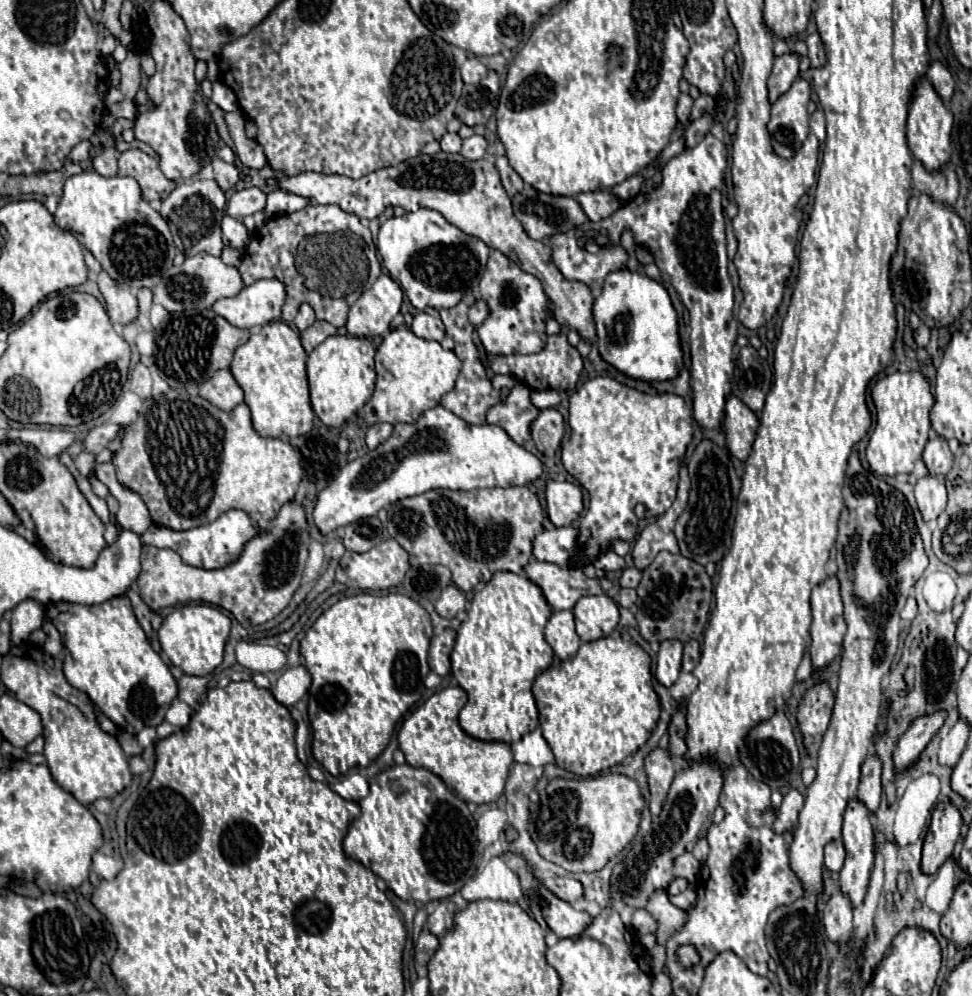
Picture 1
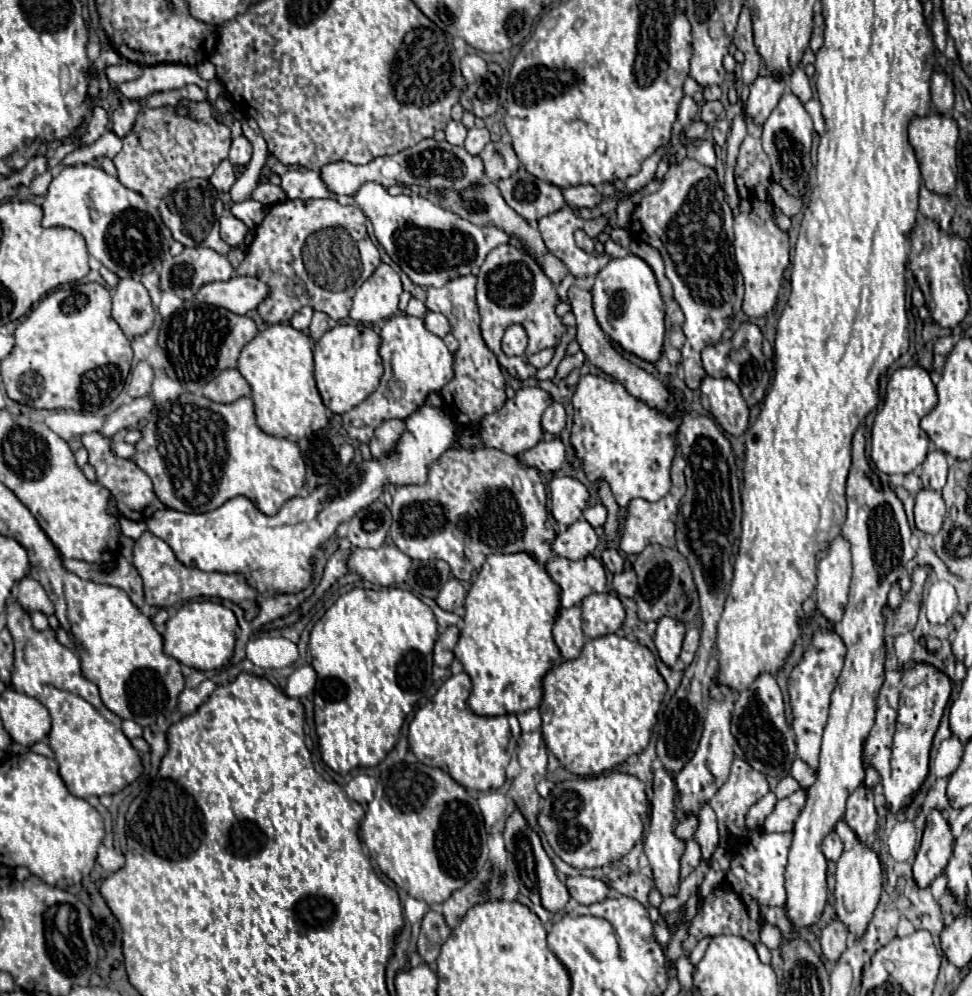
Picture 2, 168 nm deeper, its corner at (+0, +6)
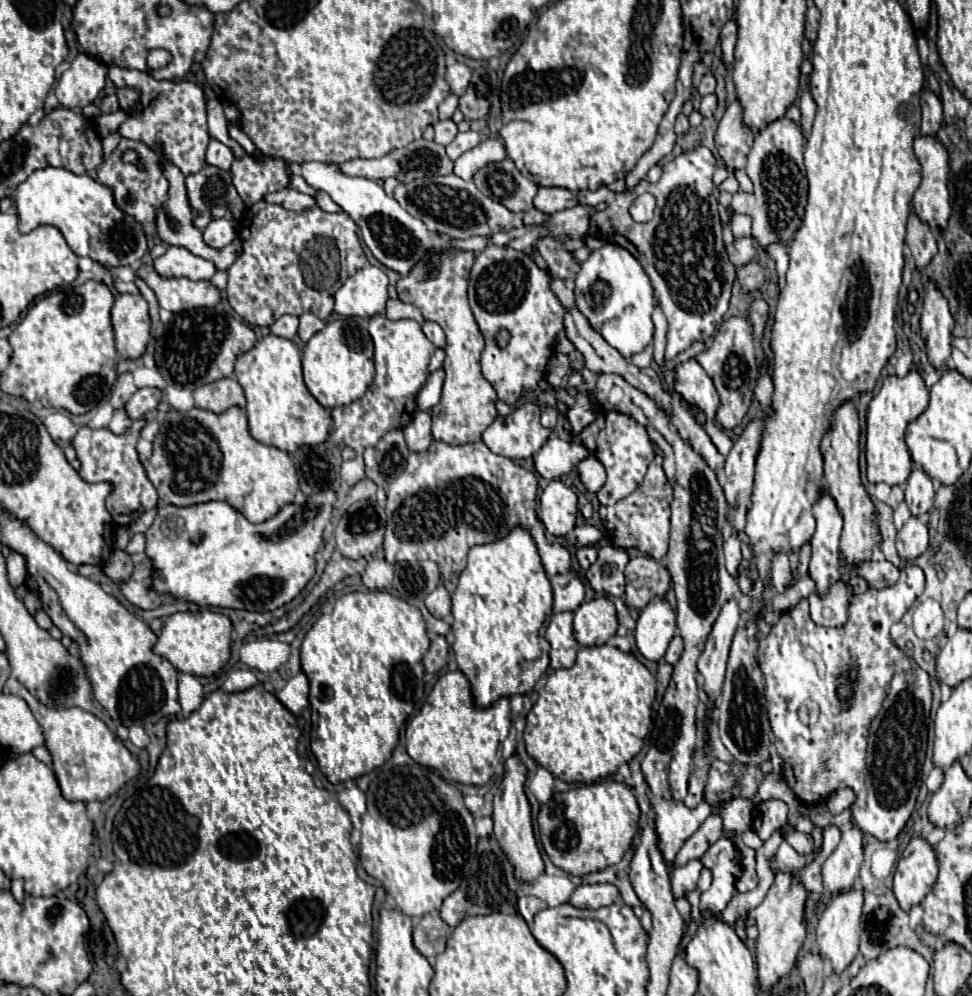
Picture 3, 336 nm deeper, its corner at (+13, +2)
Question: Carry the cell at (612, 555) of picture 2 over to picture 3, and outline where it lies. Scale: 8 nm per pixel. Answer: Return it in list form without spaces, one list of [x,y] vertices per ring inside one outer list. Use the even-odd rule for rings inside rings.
[[[584,546],[584,548],[580,548],[580,550],[576,552],[576,558],[578,558],[580,566],[586,570],[586,568],[592,566],[594,560],[598,558],[598,548],[596,548],[596,546]]]

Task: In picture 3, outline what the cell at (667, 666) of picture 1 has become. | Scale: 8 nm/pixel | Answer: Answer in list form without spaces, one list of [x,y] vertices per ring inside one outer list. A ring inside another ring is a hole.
[[[664,598],[652,600],[636,622],[636,644],[646,660],[658,662],[676,632],[676,614]]]

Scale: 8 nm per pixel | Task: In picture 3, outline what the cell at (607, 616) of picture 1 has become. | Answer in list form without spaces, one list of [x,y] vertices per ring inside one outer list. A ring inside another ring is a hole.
[[[604,596],[584,602],[574,612],[574,636],[580,646],[606,644],[606,640],[616,634],[616,628],[616,608]]]

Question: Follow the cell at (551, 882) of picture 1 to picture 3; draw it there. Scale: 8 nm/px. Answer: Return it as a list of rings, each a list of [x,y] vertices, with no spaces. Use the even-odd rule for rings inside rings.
[[[580,884],[570,896],[570,904],[576,908],[600,908],[618,900],[618,888],[612,884]]]

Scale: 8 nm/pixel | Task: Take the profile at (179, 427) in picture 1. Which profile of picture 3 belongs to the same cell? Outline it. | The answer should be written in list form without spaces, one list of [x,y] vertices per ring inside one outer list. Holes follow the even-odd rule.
[[[232,406],[222,414],[214,414],[202,408],[192,408],[188,412],[166,412],[166,418],[152,442],[152,456],[142,460],[142,466],[162,502],[174,506],[194,506],[212,500],[224,500],[242,512],[250,522],[268,520],[284,504],[294,502],[294,494],[298,490],[298,476],[290,454],[254,440],[248,432],[246,414],[238,406]]]

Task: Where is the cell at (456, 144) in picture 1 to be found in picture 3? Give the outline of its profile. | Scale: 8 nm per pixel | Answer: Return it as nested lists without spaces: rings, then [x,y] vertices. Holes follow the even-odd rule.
[[[444,120],[444,122],[436,122],[436,126],[434,126],[434,130],[436,130],[436,136],[434,136],[434,142],[438,142],[438,144],[442,144],[442,146],[448,146],[452,140],[454,140],[454,136],[456,136],[456,124],[452,122],[452,120]]]

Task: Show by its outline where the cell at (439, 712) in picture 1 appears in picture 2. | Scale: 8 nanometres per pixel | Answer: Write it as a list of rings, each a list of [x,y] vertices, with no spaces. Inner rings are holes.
[[[465,672],[447,678],[443,686],[437,690],[437,694],[423,708],[417,710],[413,722],[409,724],[409,748],[423,764],[445,770],[447,774],[451,774],[453,780],[457,780],[465,788],[487,792],[487,790],[501,788],[505,784],[505,766],[509,764],[509,758],[512,757],[507,752],[507,746],[512,738],[517,740],[520,737],[521,728],[514,714],[503,716],[473,714],[473,710],[467,706],[469,694],[471,694],[471,678]]]

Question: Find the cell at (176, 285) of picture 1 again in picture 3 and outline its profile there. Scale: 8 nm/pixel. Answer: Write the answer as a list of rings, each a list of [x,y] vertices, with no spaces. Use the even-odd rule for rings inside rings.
[[[170,246],[168,252],[154,260],[154,270],[162,278],[190,278],[190,280],[210,280],[216,272],[214,264],[194,256],[186,248]]]

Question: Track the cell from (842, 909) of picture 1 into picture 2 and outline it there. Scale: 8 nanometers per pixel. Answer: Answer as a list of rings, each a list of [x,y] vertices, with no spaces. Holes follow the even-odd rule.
[[[833,920],[823,932],[821,932],[821,952],[829,962],[837,962],[837,958],[843,954],[847,946],[847,930],[839,920]]]

